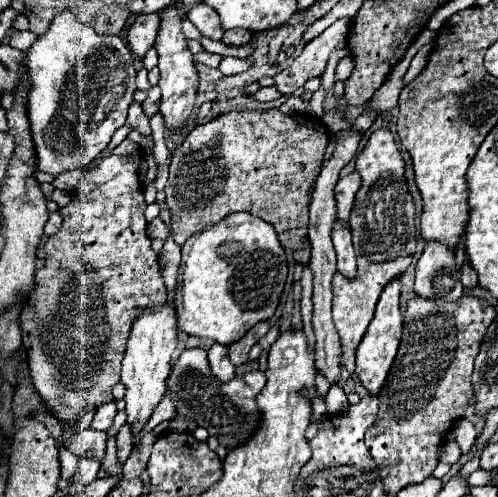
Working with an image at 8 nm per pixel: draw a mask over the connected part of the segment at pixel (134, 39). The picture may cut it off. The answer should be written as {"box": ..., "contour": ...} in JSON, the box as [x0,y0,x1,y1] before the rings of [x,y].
{"box":[128,13,160,57],"contour":[[[150,13],[150,15],[138,15],[136,21],[128,29],[128,45],[130,49],[138,55],[144,57],[146,51],[154,45],[156,35],[160,27],[160,13]]]}

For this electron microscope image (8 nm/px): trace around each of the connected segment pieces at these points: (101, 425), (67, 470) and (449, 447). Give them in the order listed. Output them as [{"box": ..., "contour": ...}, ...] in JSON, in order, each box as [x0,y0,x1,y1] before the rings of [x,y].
[{"box":[92,401,116,431],"contour":[[[110,401],[108,405],[100,405],[100,409],[96,409],[96,415],[92,419],[92,427],[96,431],[106,431],[112,425],[114,415],[116,415],[116,401]]]},{"box":[60,447,78,481],"contour":[[[60,447],[60,463],[62,463],[62,479],[64,481],[70,481],[74,477],[74,473],[76,473],[78,457],[72,451]]]},{"box":[440,441,460,465],"contour":[[[446,441],[442,447],[440,447],[440,461],[442,463],[448,463],[448,465],[454,465],[458,459],[460,459],[460,447],[456,441]]]}]

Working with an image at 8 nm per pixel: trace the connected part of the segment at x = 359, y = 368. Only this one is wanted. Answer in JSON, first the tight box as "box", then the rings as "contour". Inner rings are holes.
{"box":[356,277,402,395],"contour":[[[396,277],[396,281],[388,283],[378,299],[378,305],[376,305],[376,313],[374,313],[374,319],[370,323],[370,327],[366,329],[358,349],[356,349],[356,375],[358,379],[362,381],[362,385],[372,393],[372,395],[378,395],[388,371],[390,371],[390,365],[396,357],[396,351],[398,351],[398,345],[400,345],[400,335],[402,335],[402,313],[400,313],[400,279]]]}

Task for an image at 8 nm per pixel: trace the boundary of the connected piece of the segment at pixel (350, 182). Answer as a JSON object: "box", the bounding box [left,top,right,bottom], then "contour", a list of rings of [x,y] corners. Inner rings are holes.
{"box":[334,173,362,225],"contour":[[[350,173],[346,177],[342,177],[334,189],[334,195],[336,195],[336,203],[338,203],[338,221],[348,225],[350,221],[350,211],[352,211],[352,205],[354,205],[354,195],[356,191],[360,189],[362,185],[362,179],[358,173]]]}

